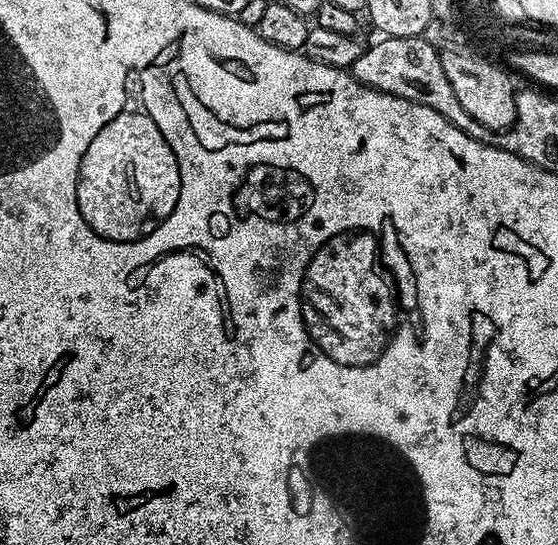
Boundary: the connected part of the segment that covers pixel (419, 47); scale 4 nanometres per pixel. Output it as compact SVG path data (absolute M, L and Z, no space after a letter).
M383 36L372 48L364 47L363 53L351 64L349 71L358 84L364 84L366 88L375 88L378 92L388 92L394 96L412 100L421 106L429 106L429 110L437 110L437 114L441 114L441 118L453 122L453 126L457 126L457 130L465 130L465 134L469 134L469 138L477 138L477 142L486 144L492 143L491 129L481 126L481 122L477 122L477 118L473 118L473 114L466 112L465 106L461 106L461 102L457 102L457 94L453 94L453 86L449 86L449 78L445 78L439 50L428 47L422 36L410 36L409 38Z

